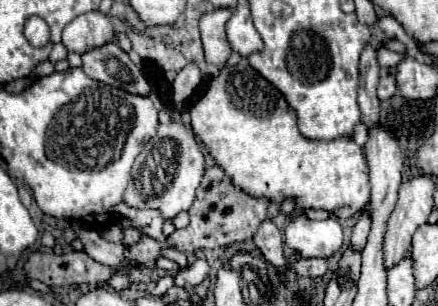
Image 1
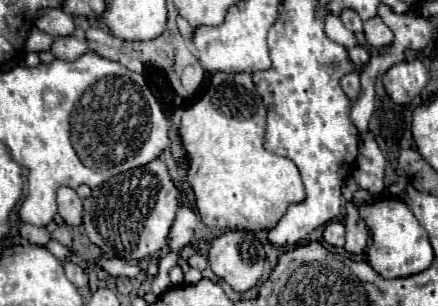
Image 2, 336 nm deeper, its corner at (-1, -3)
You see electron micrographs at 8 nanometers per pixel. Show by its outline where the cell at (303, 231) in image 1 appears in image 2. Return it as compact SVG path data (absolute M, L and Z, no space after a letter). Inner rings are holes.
M328 222L324 228L324 240L330 246L342 248L344 246L344 224L342 222Z

